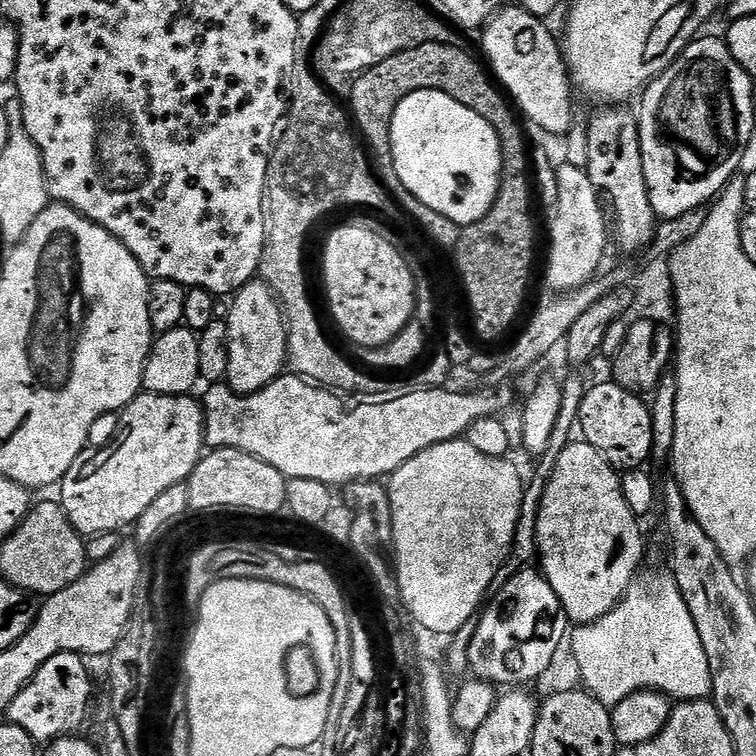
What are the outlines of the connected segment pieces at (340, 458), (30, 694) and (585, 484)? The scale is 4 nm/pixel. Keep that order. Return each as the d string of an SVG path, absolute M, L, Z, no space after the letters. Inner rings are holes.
M281 374L262 390L247 394L232 391L224 382L213 383L208 388L209 392L202 396L204 442L209 449L237 448L246 454L254 454L254 458L270 462L274 470L289 480L310 478L329 486L343 486L357 480L379 481L397 472L422 450L447 440L461 439L468 428L478 422L478 418L497 415L504 404L499 391L464 393L451 392L450 389L448 386L418 388L379 402L360 402L364 404L347 408L335 391L317 386L295 374Z
M63 652L54 654L40 667L38 674L10 702L7 723L22 726L30 738L38 742L51 742L62 740L65 736L79 733L84 719L88 716L88 703L92 700L92 680L88 677L88 668L85 657L77 652Z
M583 442L568 444L542 494L536 550L539 571L558 594L558 602L562 602L573 625L589 624L610 614L632 587L644 556L640 524L630 506L626 506L626 498L622 498L617 469L611 468L594 446Z

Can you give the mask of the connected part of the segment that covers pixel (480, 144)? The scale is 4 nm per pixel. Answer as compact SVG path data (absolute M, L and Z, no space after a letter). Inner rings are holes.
M418 90L398 102L392 115L389 140L394 169L402 186L416 203L425 204L433 212L442 214L449 225L452 223L455 226L478 222L491 210L500 189L502 146L494 126L490 126L482 114L474 114L474 110L462 106L462 102L450 94L442 94L438 90Z

